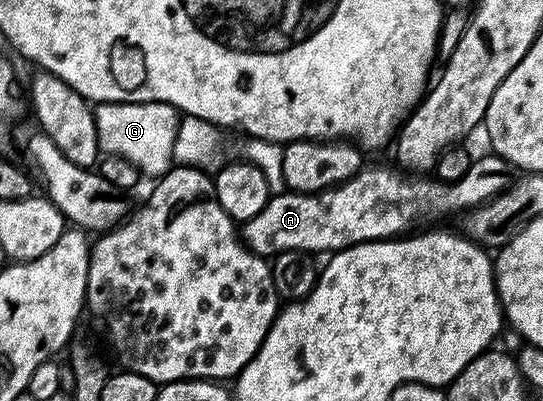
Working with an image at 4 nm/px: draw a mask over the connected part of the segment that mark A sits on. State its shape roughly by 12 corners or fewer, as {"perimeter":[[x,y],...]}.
{"perimeter":[[477,157],[451,184],[363,167],[323,192],[287,190],[241,225],[267,258],[401,237],[505,192]]}

